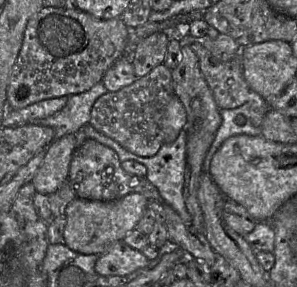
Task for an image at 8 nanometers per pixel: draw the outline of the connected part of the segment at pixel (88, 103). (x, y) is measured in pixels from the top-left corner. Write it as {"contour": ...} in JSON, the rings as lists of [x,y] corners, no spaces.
{"contour":[[[99,82],[87,91],[68,96],[66,105],[55,114],[29,123],[53,128],[56,140],[67,134],[75,134],[90,122],[94,103],[107,92],[106,87]]]}

